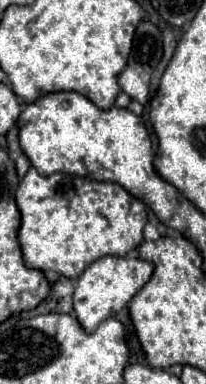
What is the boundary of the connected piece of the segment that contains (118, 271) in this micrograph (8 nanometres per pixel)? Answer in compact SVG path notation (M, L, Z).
M106 255L90 263L86 271L78 277L76 291L74 291L74 311L82 327L88 333L94 333L94 329L98 329L98 325L104 319L114 317L122 307L128 305L128 301L136 295L136 291L144 287L146 281L152 277L152 271L154 271L154 265L140 257Z

